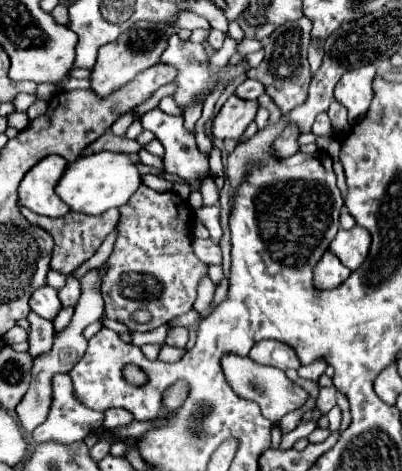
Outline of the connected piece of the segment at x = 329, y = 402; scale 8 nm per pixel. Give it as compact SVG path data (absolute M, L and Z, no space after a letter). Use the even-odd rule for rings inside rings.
M330 386L330 388L322 388L320 390L320 400L318 400L318 408L326 414L330 408L336 406L336 388Z

